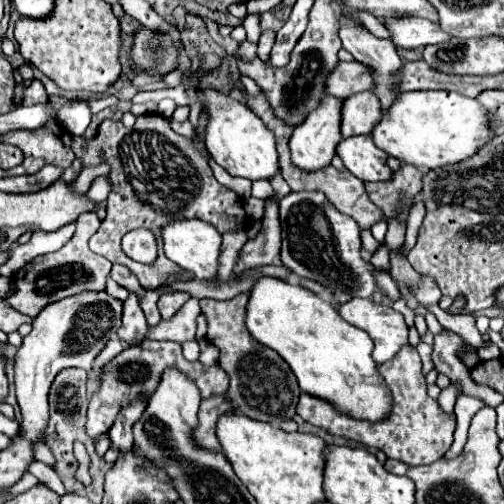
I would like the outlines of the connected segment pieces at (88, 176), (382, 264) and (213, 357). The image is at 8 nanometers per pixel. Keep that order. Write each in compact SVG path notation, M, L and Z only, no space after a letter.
M102 163L102 165L98 165L98 167L92 167L92 169L82 169L80 177L70 183L70 191L72 191L74 195L84 195L84 193L90 189L92 179L96 179L96 177L100 177L100 175L104 175L104 173L108 173L108 165L106 165L106 163Z
M385 242L379 245L377 251L372 255L370 263L375 269L382 269L384 271L390 270L390 256L386 248Z
M200 339L200 363L202 365L216 365L218 363L218 351L216 347L212 347L212 343L208 343L206 339Z

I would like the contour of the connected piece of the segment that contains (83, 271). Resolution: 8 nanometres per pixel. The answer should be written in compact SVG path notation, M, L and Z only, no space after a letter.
M94 211L82 213L76 221L76 233L74 237L58 251L46 253L34 259L34 265L28 263L24 269L20 269L14 275L14 291L6 297L8 305L12 305L16 311L36 317L48 303L60 301L68 295L76 295L80 291L102 291L106 277L112 269L112 263L104 259L102 255L96 255L90 251L88 241L98 231L100 219Z

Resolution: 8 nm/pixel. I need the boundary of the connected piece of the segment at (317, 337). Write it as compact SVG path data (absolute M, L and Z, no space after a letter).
M276 277L256 279L250 289L244 323L258 343L282 355L304 393L318 395L356 419L380 421L388 415L392 399L384 379L376 371L372 339L366 331L344 321L334 305L322 301L306 287L290 285Z

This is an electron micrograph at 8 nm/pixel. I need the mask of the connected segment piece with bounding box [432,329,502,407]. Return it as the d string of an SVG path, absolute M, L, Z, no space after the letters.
M442 329L436 337L434 337L434 367L436 371L444 373L450 377L452 385L456 385L464 395L472 395L482 399L488 407L498 407L502 403L502 395L498 391L492 391L490 387L484 385L476 385L470 377L470 369L456 357L458 347L464 343L464 339L450 331L450 329Z

